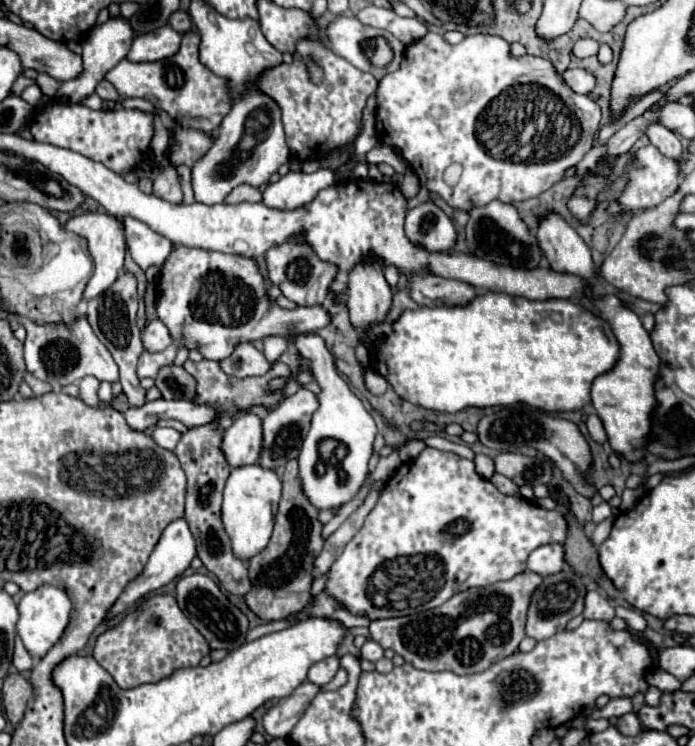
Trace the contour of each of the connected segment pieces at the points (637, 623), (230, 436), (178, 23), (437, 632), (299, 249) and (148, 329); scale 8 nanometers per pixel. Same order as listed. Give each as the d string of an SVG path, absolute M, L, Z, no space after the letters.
M617 607L617 617L625 619L627 627L629 627L629 629L633 629L633 631L645 631L645 627L647 627L647 623L645 623L643 615L641 615L641 613L637 613L635 609Z
M241 415L235 423L223 431L221 451L231 469L253 465L261 455L263 431L261 419L257 415Z
M175 11L171 15L171 27L177 31L177 33L187 33L191 29L191 17L185 13L185 11Z
M523 571L521 575L515 575L509 581L497 581L489 587L475 587L469 591L461 591L453 595L447 603L431 611L409 615L409 617L373 621L369 625L371 639L377 641L383 649L393 649L397 655L401 655L407 663L411 663L417 669L453 671L457 675L479 673L479 671L489 669L495 661L505 659L517 651L521 639L525 637L525 615L527 615L529 599L539 583L541 583L541 575L533 571Z
M299 235L297 239L287 239L285 243L271 247L267 251L267 267L269 267L269 279L281 287L287 299L295 301L301 307L321 305L327 299L329 287L337 277L337 265L317 259L317 253Z
M153 319L145 325L145 329L141 331L141 341L143 341L145 351L151 351L151 353L163 351L165 347L169 347L173 343L169 329L159 319Z

